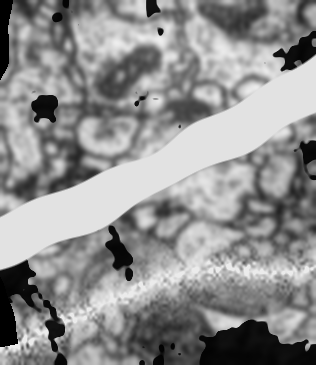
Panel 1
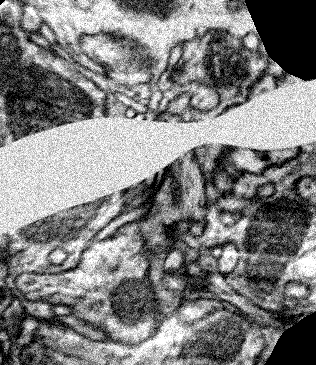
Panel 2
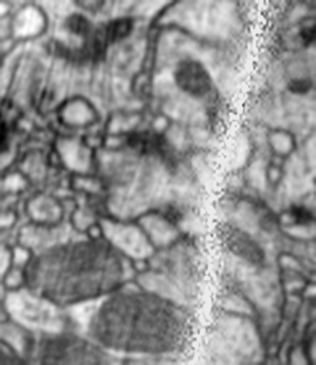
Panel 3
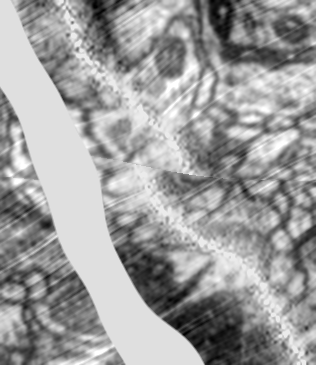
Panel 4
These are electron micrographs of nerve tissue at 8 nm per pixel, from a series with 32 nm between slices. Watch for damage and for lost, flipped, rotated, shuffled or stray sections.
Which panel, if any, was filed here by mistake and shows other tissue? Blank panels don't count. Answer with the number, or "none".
2

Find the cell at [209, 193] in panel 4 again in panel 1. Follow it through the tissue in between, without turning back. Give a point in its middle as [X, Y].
[262, 248]

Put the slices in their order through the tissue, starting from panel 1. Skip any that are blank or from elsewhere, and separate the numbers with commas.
1, 3, 4

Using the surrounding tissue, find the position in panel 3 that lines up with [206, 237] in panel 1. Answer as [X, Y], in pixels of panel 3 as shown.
[122, 234]

